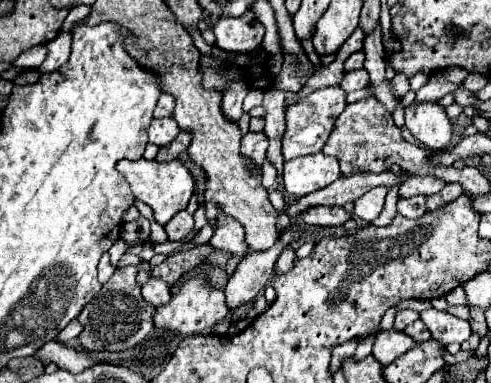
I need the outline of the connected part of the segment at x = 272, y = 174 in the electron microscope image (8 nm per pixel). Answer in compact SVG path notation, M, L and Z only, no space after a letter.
M266 157L264 164L262 166L262 186L267 190L275 186L277 181L277 172L274 166Z

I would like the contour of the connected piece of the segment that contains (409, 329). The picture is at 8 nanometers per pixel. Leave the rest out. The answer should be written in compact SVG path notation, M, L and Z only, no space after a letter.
M416 320L416 322L412 322L410 326L406 326L406 330L404 330L410 338L414 338L416 342L422 342L422 340L430 340L430 332L428 332L428 328L424 326L424 322L422 320Z

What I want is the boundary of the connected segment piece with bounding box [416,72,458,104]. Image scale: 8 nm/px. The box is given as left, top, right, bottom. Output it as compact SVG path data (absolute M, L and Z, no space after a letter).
M440 72L430 76L430 80L416 92L416 104L422 104L422 102L438 102L442 96L454 92L458 86L448 82Z

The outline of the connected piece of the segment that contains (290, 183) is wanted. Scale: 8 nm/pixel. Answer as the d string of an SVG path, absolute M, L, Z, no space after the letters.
M322 152L284 162L284 188L294 196L306 196L340 178L338 160Z

